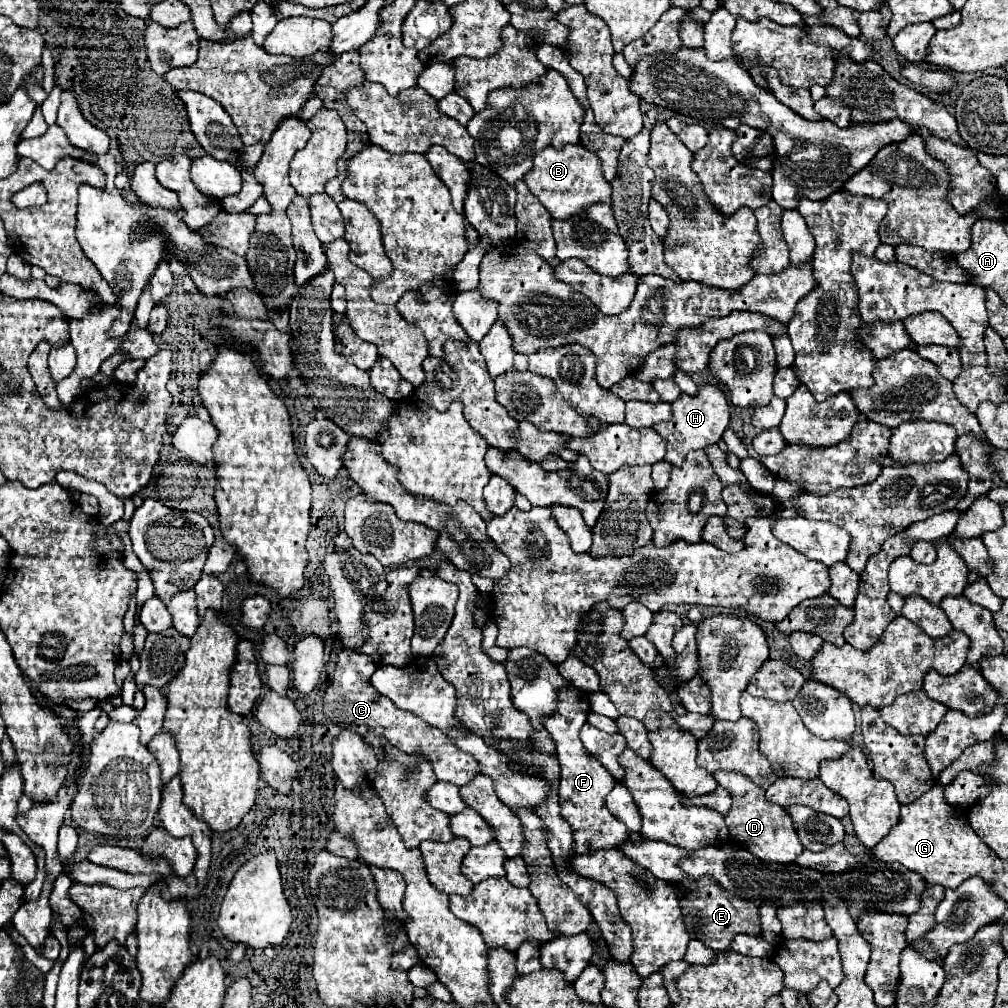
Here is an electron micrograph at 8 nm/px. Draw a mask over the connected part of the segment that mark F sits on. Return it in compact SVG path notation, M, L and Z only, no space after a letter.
M566 686L566 690L558 692L558 710L554 710L554 714L550 714L550 718L546 718L544 722L546 730L554 738L560 768L562 768L560 794L558 794L560 812L562 812L562 818L566 818L566 822L574 830L574 852L576 854L594 852L600 848L616 848L628 836L626 826L622 826L622 822L618 822L604 806L604 798L616 786L616 780L608 774L608 770L594 756L586 752L578 736L588 716L586 710L590 710L588 694L582 694L582 690L574 690L574 686Z

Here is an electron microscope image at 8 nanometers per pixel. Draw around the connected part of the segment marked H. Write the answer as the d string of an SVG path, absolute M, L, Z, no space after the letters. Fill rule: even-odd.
M706 384L706 386L700 386L698 396L682 394L672 404L672 420L654 424L652 428L666 440L664 460L672 466L682 466L682 462L686 460L686 454L690 450L700 450L710 444L716 444L722 438L724 430L728 428L728 420L730 420L730 406L726 402L726 396L722 394L722 390L718 386Z

